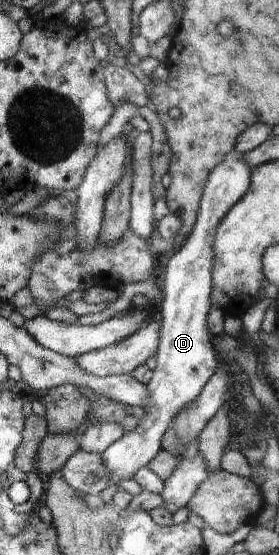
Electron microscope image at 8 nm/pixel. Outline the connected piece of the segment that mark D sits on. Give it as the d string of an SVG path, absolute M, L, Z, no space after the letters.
M223 160L207 179L193 230L185 242L173 251L165 264L161 305L160 343L157 365L152 370L151 380L146 387L150 398L144 407L148 416L138 421L137 429L125 433L119 440L102 452L105 466L110 471L109 485L120 487L121 480L134 478L135 473L147 467L149 461L162 449L161 437L167 425L187 403L198 398L203 387L217 368L216 352L211 343L212 334L207 326L212 293L212 272L214 260L214 240L220 220L233 205L248 191L253 172L243 160Z

